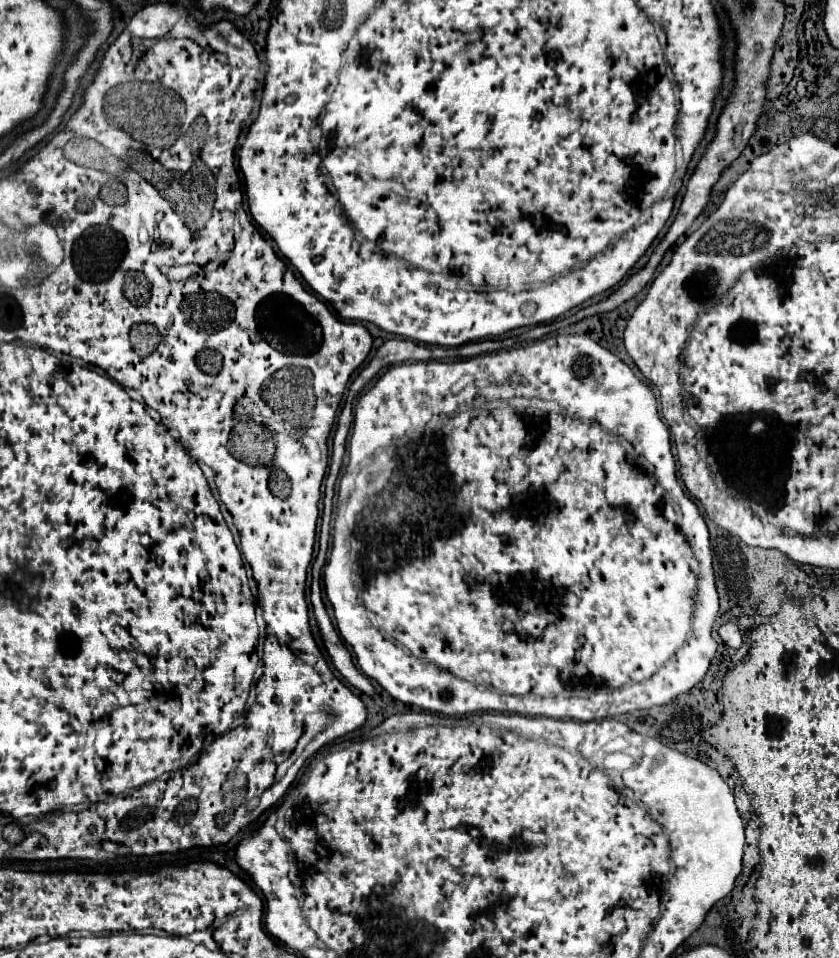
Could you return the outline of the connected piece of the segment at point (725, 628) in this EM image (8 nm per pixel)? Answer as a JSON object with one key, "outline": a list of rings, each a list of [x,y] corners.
{"outline":[[[724,623],[720,629],[718,629],[718,635],[720,639],[728,645],[728,647],[734,647],[738,649],[742,645],[742,633],[740,633],[740,627],[736,623]]]}

